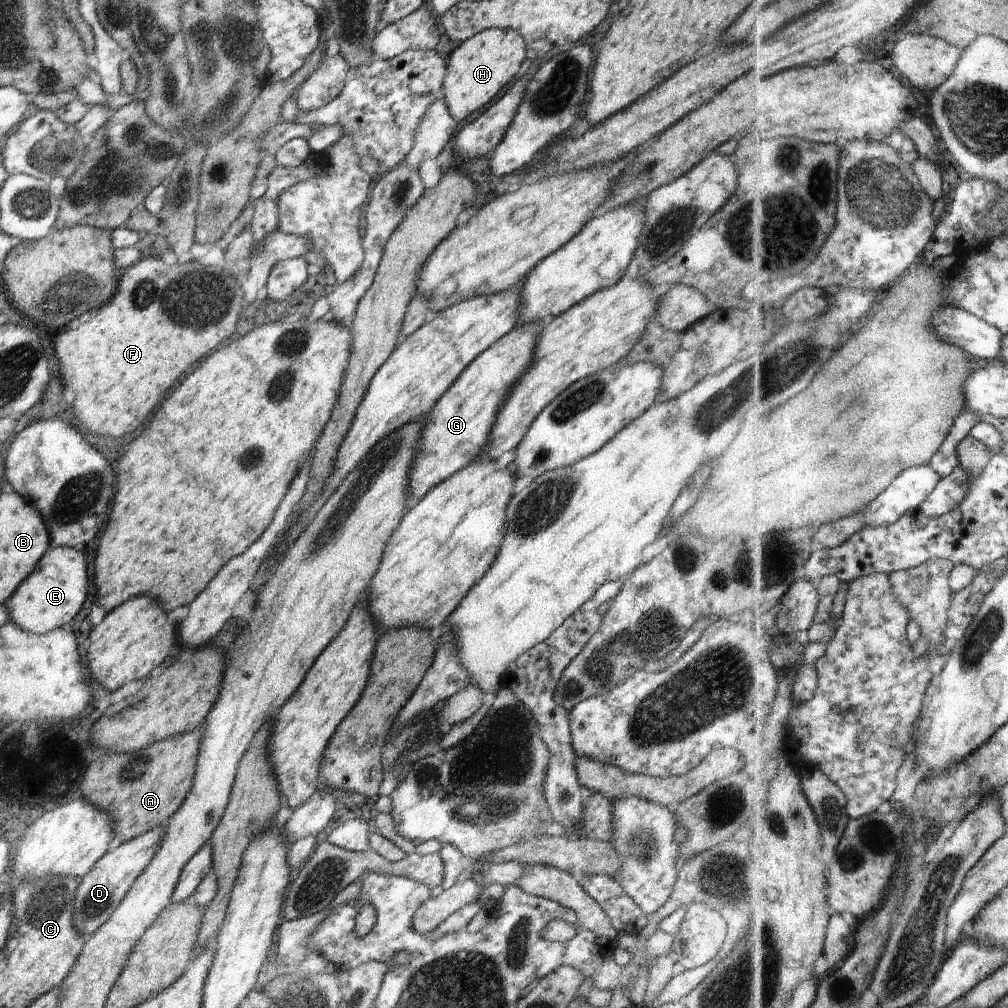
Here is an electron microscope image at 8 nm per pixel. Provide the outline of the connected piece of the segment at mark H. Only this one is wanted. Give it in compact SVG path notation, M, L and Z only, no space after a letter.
M486 29L465 40L450 54L442 83L442 98L455 121L460 122L492 102L498 92L518 74L527 48L515 30Z

